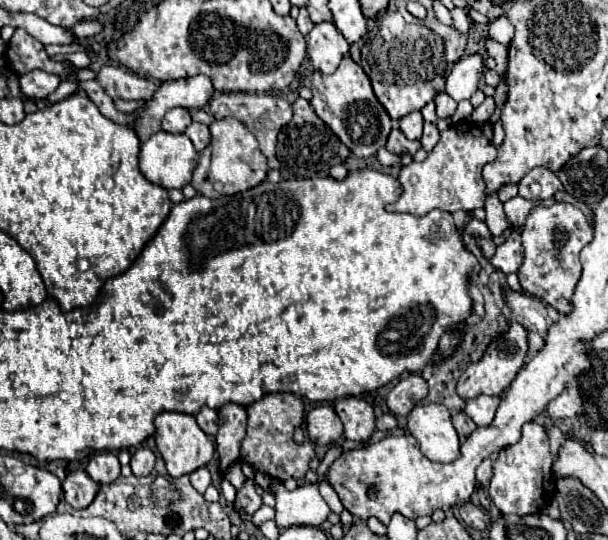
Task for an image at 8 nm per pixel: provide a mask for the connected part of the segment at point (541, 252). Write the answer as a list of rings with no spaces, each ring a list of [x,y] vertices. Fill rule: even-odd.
[[[554,203],[552,207],[534,207],[522,231],[522,245],[524,245],[524,263],[518,271],[520,285],[526,293],[542,299],[558,313],[572,311],[572,295],[574,287],[580,281],[582,265],[578,253],[584,245],[592,241],[592,227],[584,213],[568,203]],[[556,233],[562,233],[562,239],[556,239]]]

